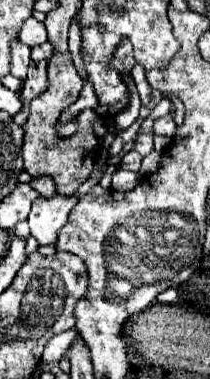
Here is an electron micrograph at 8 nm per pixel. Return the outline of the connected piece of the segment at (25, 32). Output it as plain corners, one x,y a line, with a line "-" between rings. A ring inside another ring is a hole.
34,17
26,19
24,25
22,25
22,31
20,31
18,39
20,39
24,45
28,45
28,47
34,47
34,45
44,43
44,41
46,41
46,27
44,27
44,23
36,21

